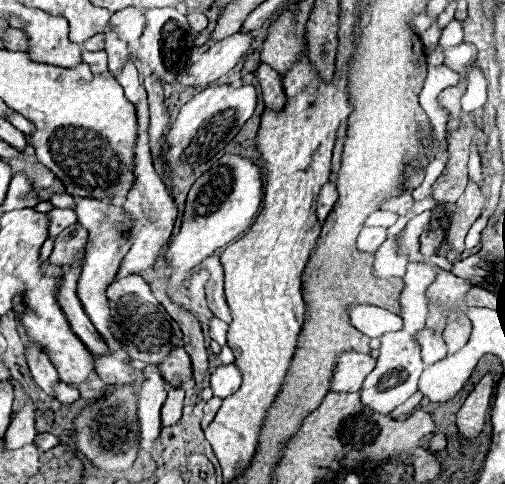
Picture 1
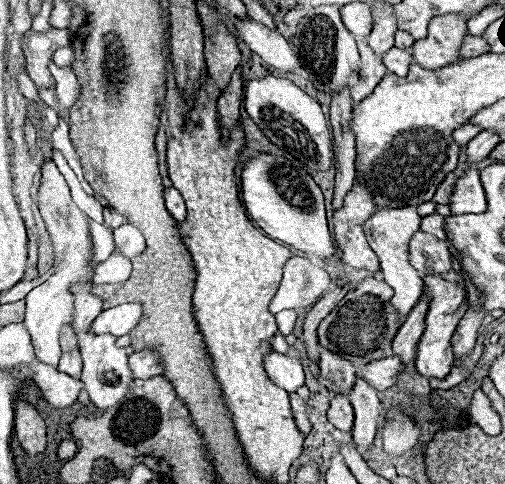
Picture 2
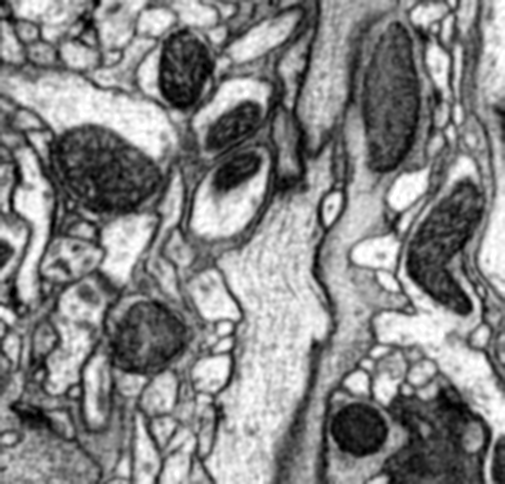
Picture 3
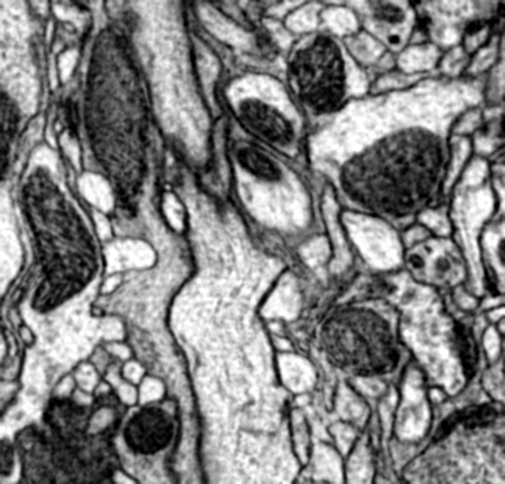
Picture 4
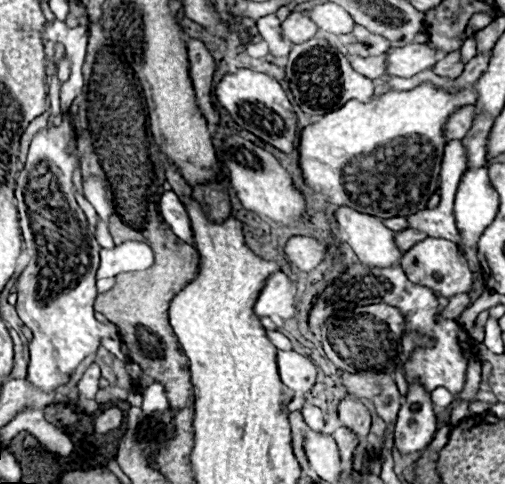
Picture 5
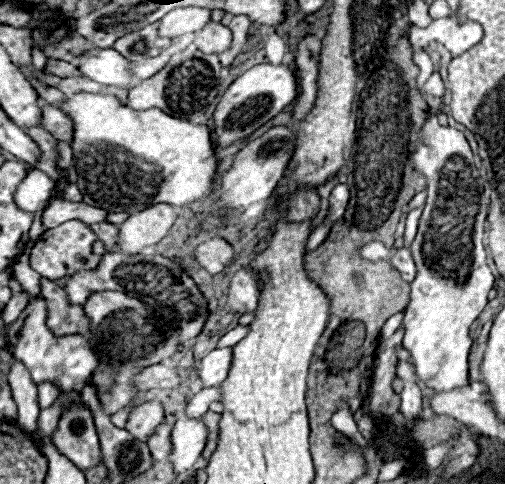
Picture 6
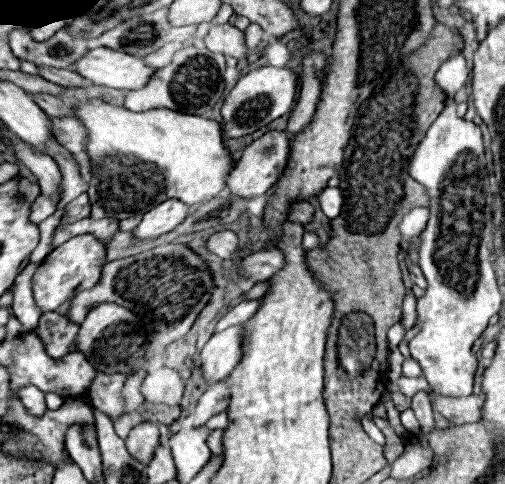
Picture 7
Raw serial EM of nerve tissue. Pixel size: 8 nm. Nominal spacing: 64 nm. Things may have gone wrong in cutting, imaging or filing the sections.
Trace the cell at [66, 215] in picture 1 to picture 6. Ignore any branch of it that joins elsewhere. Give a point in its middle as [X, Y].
[107, 232]

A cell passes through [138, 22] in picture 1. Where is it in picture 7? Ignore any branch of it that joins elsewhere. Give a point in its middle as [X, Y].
[197, 7]

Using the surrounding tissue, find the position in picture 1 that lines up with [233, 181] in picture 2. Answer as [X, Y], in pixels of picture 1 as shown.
[272, 174]

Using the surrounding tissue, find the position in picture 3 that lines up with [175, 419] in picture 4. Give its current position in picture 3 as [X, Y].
[329, 419]

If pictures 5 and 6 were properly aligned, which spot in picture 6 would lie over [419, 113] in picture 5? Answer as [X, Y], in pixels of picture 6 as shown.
[87, 114]

